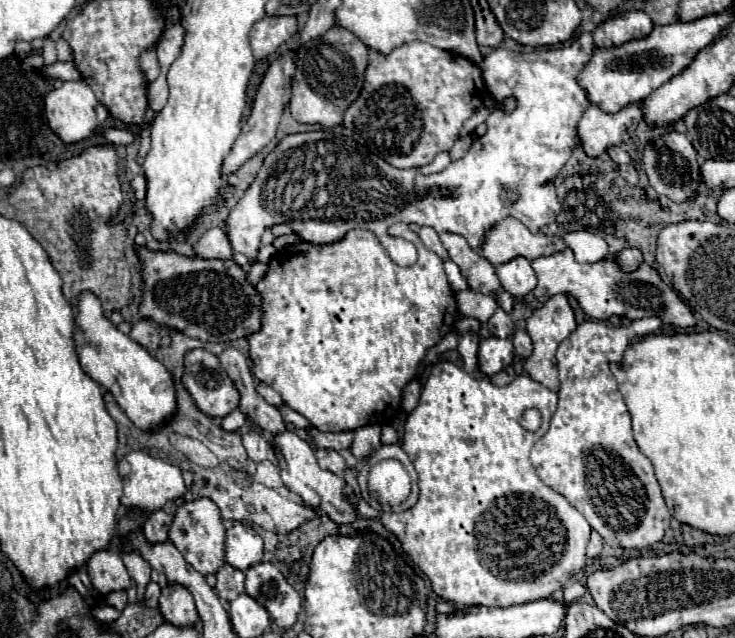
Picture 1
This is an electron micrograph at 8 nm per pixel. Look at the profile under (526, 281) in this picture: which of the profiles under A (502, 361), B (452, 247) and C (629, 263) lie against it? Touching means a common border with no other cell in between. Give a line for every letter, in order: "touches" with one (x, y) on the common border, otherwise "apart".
A: apart
B: touches (502, 286)
C: apart

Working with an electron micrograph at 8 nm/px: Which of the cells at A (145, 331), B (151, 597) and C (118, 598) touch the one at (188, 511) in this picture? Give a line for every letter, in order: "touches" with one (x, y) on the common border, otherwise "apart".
A: apart
B: apart
C: apart

